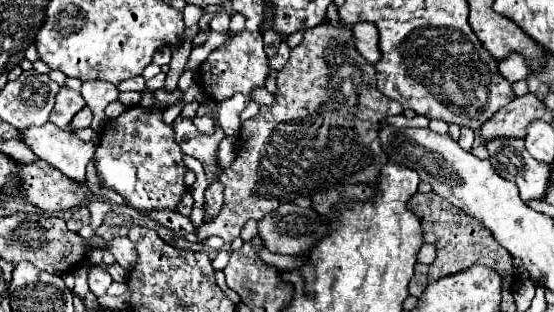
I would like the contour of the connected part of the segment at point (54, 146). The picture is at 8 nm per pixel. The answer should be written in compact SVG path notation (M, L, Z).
M45 122L39 128L31 126L23 132L19 130L19 138L33 150L35 156L47 160L51 166L79 182L85 180L87 164L99 142L97 136L91 142L83 142L71 130L59 130L51 122Z

